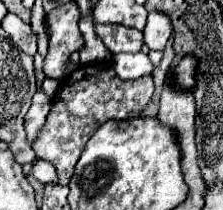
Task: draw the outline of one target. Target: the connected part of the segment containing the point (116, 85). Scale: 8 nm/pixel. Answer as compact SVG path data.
M86 64L86 66L78 66L72 74L68 74L58 90L58 94L54 96L52 100L52 108L50 108L50 114L46 116L46 124L44 124L44 130L42 134L38 136L38 140L34 142L34 152L38 158L42 160L48 160L56 172L58 172L58 180L62 184L68 184L72 174L74 174L74 166L80 158L80 154L84 152L84 146L86 142L90 140L90 136L98 130L98 126L106 120L130 120L130 118L138 118L142 116L142 110L146 108L146 104L152 100L152 94L154 94L154 80L152 76L142 76L134 82L122 82L116 74L114 74L114 68L106 68L104 64Z

